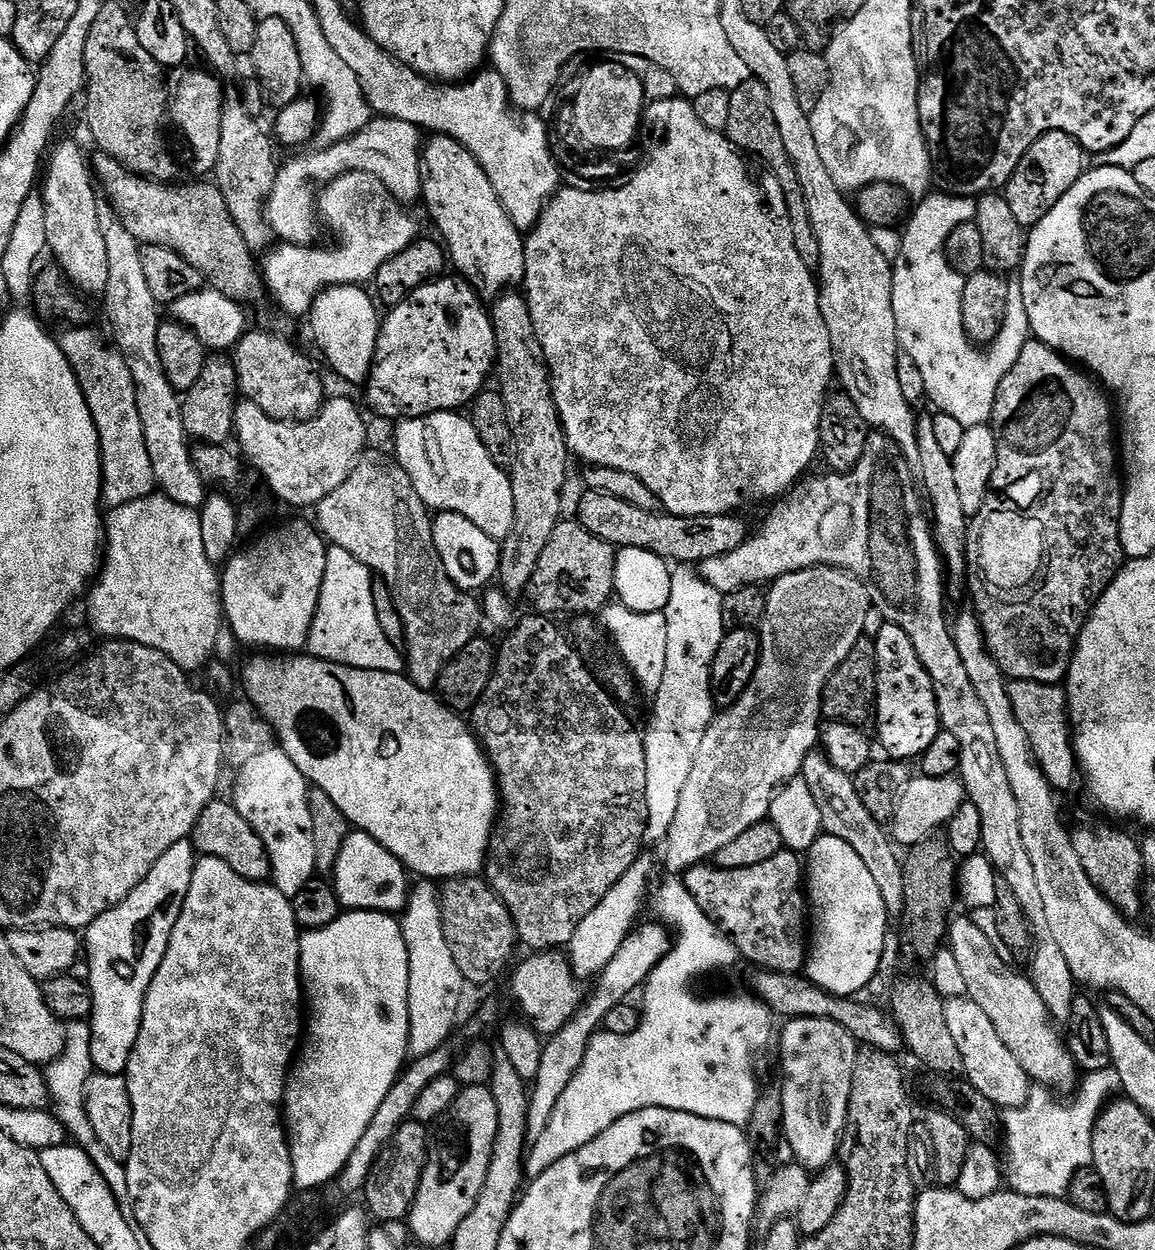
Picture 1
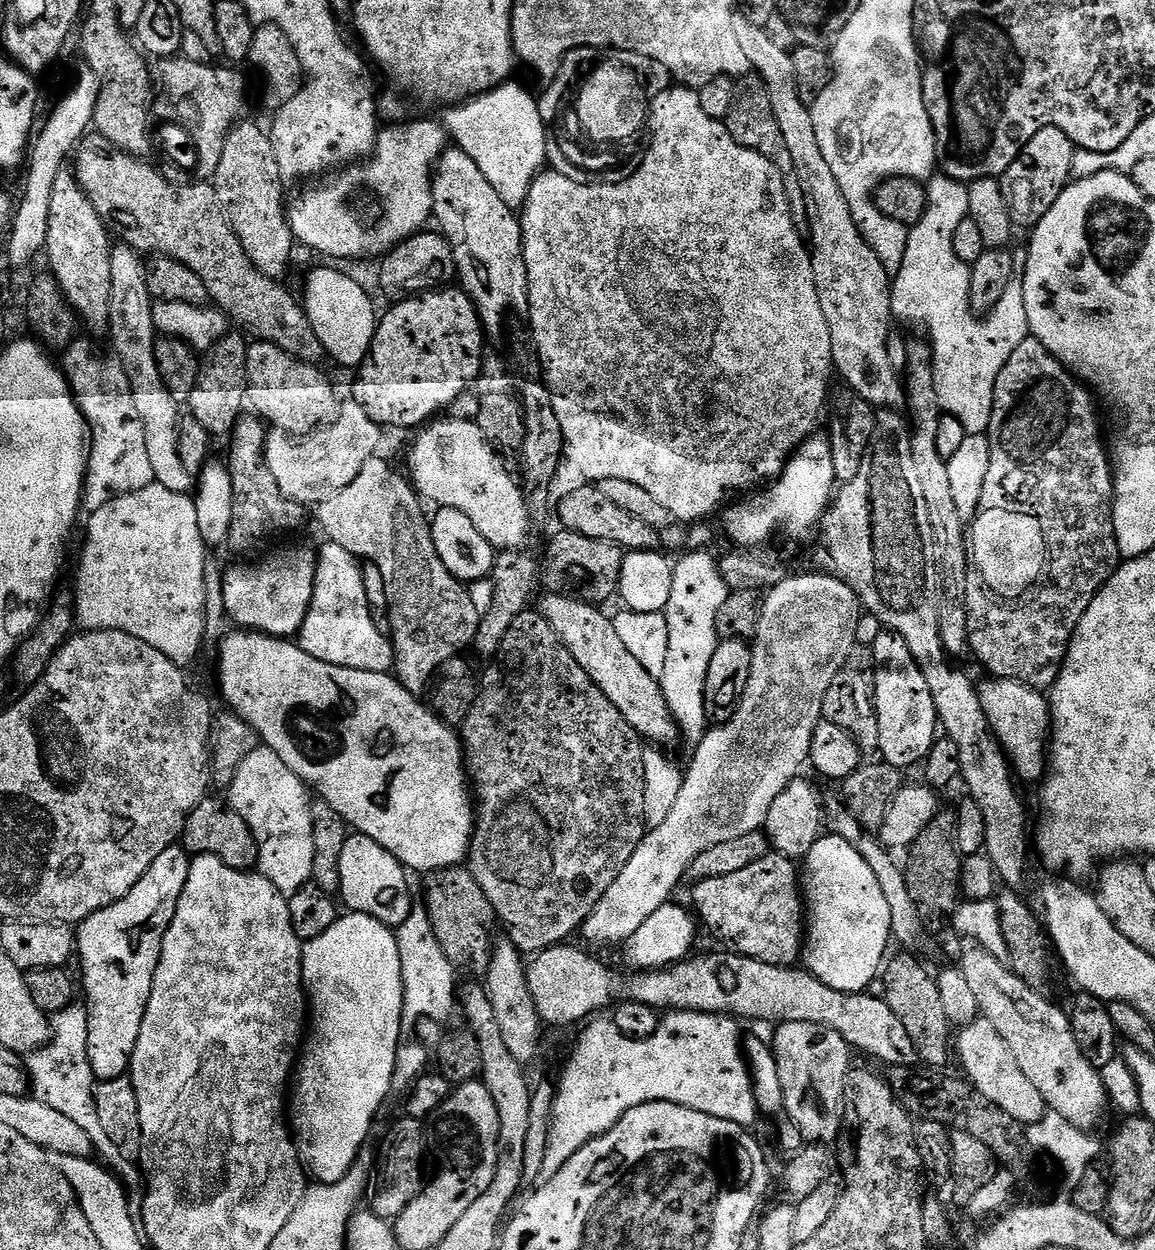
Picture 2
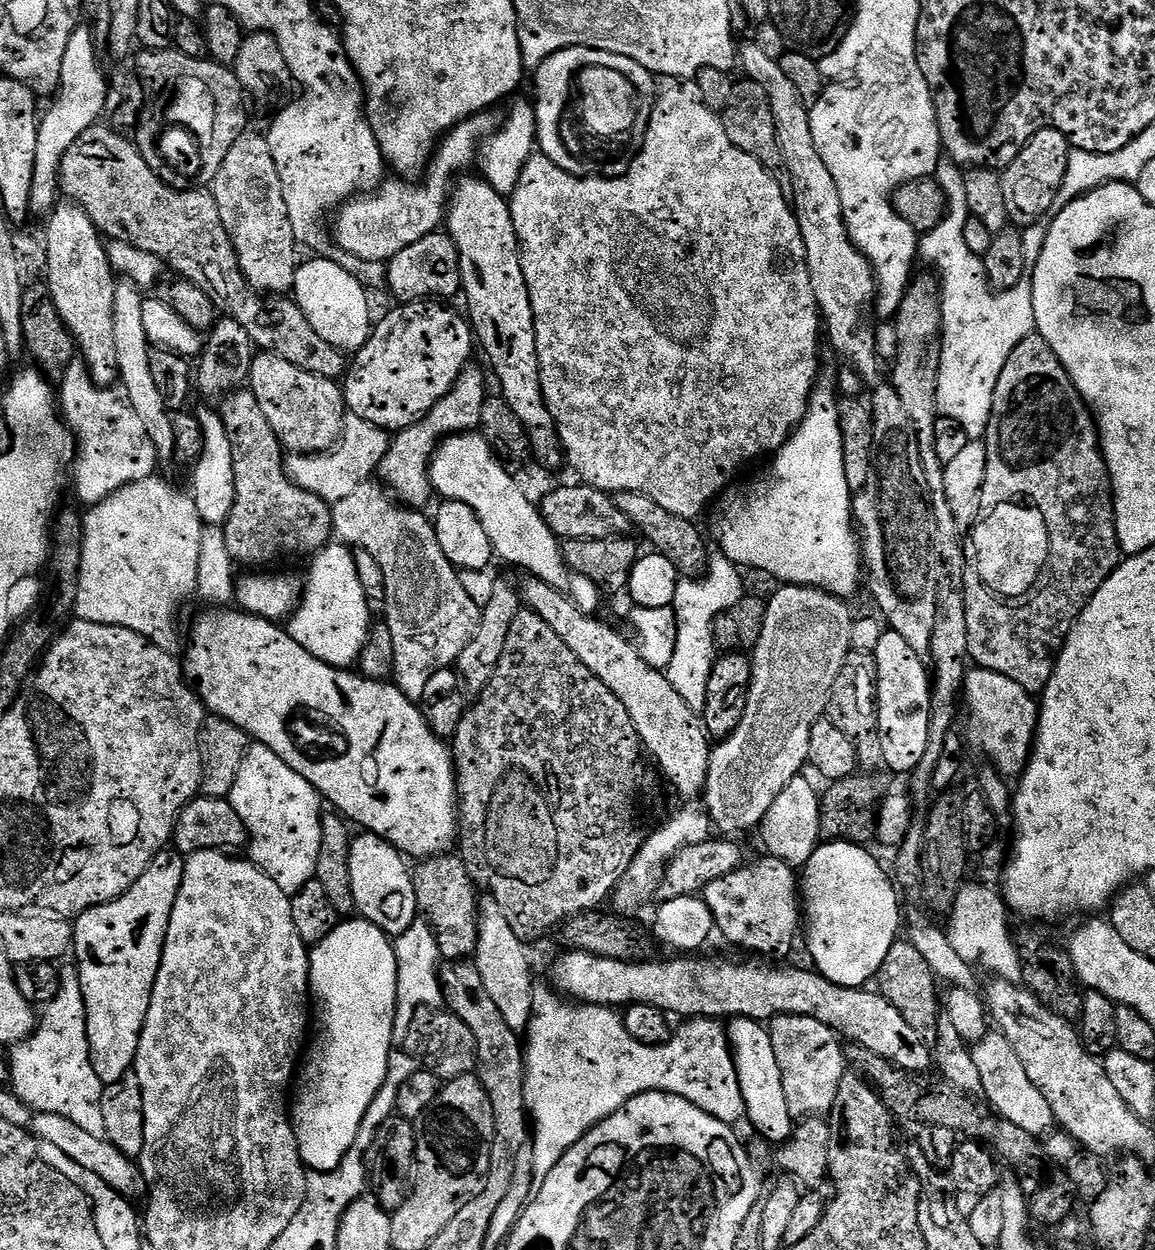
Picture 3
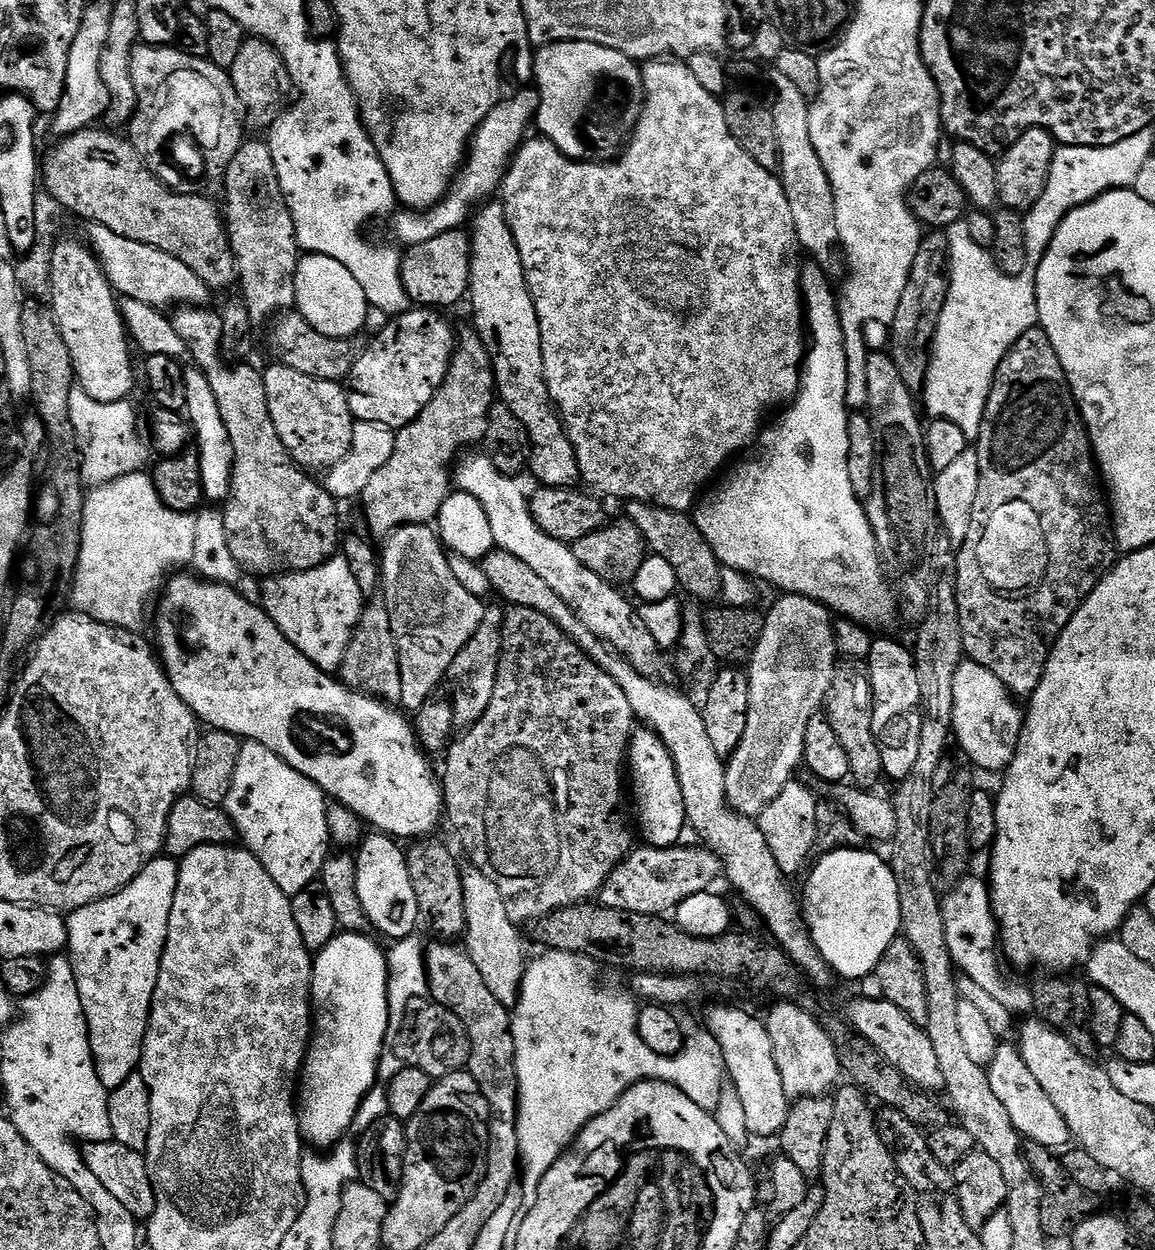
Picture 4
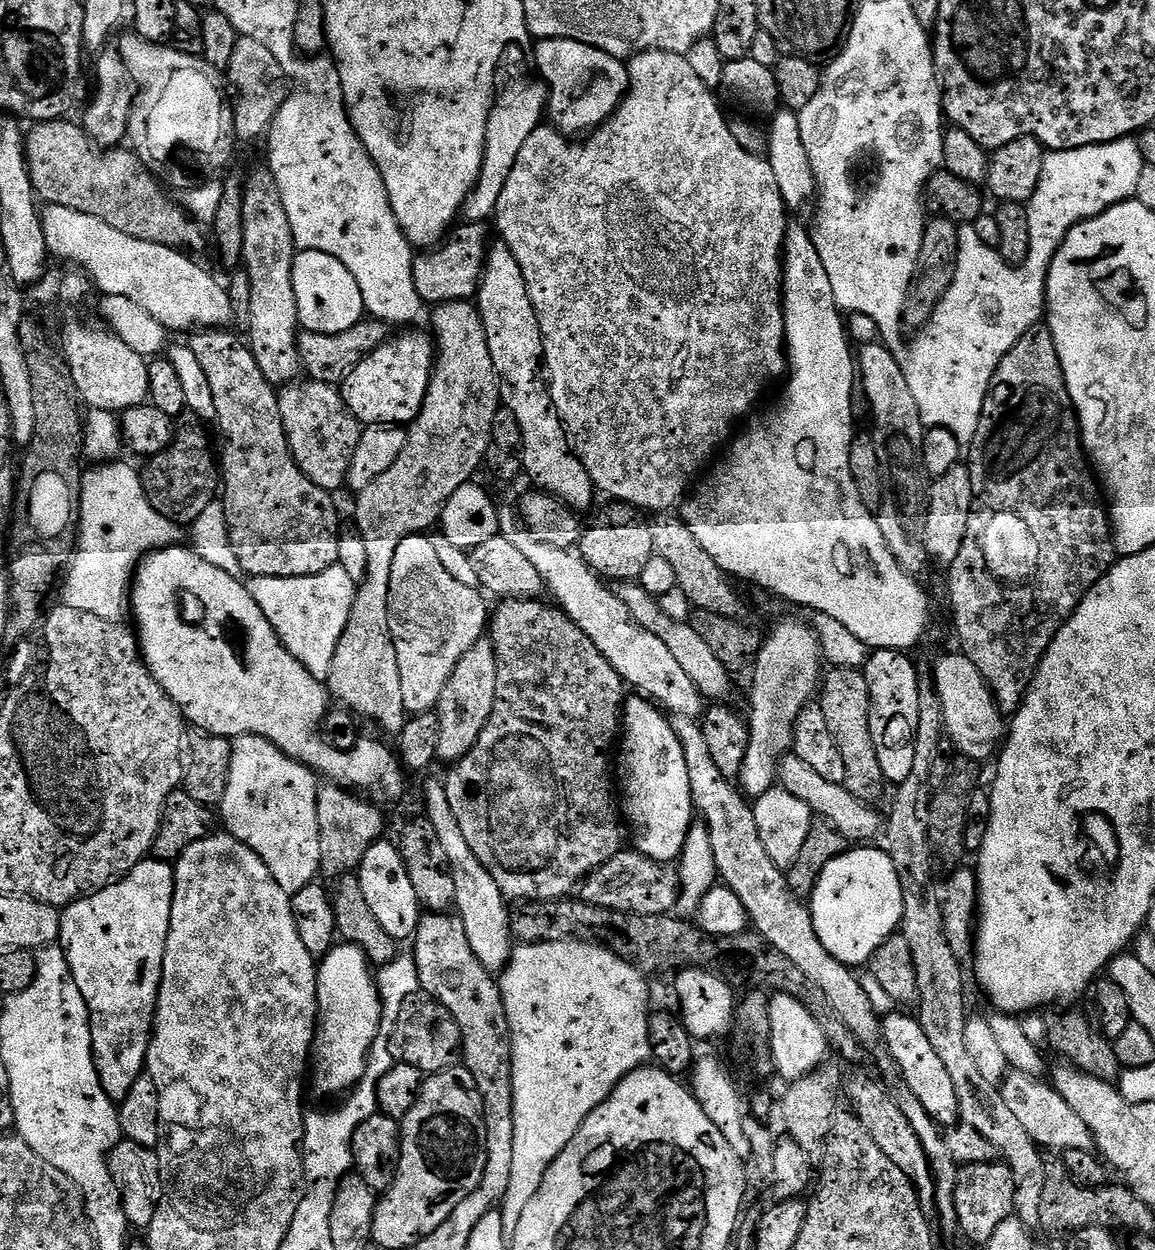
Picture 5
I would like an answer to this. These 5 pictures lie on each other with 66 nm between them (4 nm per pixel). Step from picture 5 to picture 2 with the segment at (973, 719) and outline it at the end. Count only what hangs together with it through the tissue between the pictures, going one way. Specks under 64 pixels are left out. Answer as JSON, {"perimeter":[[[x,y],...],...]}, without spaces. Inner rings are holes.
{"perimeter":[[[985,679],[978,691],[982,710],[986,710],[988,725],[996,735],[996,741],[1004,749],[1015,775],[1021,781],[1039,781],[1046,772],[1046,753],[1052,735],[1052,709],[1050,700],[1041,689],[1031,688],[1017,680]]]}

